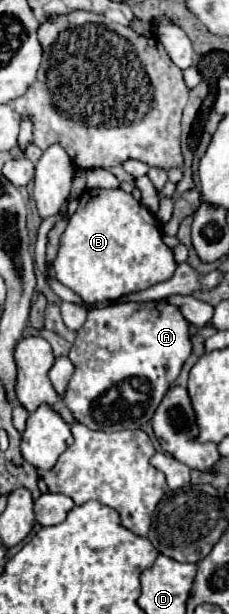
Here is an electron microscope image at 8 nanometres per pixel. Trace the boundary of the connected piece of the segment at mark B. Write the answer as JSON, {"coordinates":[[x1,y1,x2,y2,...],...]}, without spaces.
{"coordinates":[[87,189,87,191,83,191,83,195,79,197,79,207,71,215,71,219,61,235,59,251,53,261,55,277,65,287,75,291,89,303,113,301,113,299,119,299,133,291,153,287,161,281,171,279,175,269,177,269,177,261,173,257,173,249,165,245,157,217,143,203,133,199,131,193,125,193,123,189]]}

